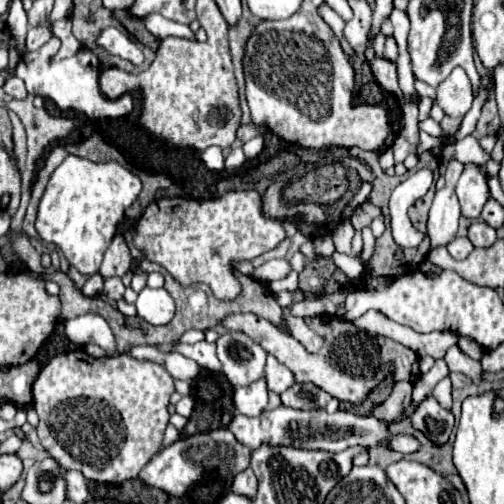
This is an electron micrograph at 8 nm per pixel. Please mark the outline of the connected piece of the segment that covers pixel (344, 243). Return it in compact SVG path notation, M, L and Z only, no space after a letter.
M340 221L340 225L338 225L336 231L332 233L336 251L340 251L340 253L352 253L352 251L350 251L350 241L352 241L352 237L354 237L354 227L350 225L350 221Z

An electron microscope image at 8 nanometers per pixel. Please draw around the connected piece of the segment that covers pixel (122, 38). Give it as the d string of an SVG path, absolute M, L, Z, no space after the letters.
M116 27L104 29L102 35L98 37L98 45L102 49L106 49L110 55L118 55L118 57L122 57L134 65L142 65L142 61L144 61L144 55L138 49L138 45Z

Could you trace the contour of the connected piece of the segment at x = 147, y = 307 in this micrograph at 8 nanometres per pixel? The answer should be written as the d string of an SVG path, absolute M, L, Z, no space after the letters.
M142 289L136 299L136 309L142 319L152 325L166 325L174 317L174 299L166 289Z

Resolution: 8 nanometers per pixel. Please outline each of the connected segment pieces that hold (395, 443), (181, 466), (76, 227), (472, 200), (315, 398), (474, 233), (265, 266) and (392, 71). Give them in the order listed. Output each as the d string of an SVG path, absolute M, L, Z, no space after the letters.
M398 435L398 437L392 439L390 445L392 445L392 449L396 449L396 451L400 451L400 453L414 453L414 451L420 449L418 439L414 439L414 437L410 437L410 435Z
M216 429L210 433L192 435L188 439L178 439L170 447L164 447L142 471L140 479L150 487L162 489L172 497L184 497L190 493L206 475L206 471L218 471L220 477L232 477L244 471L250 463L250 449L236 441L228 429Z
M68 155L52 173L40 201L36 219L38 235L60 247L68 263L82 275L94 275L100 269L104 251L112 243L118 225L124 221L124 211L136 201L140 189L140 179L116 161L92 163L88 159Z
M476 163L464 165L464 171L456 185L456 195L460 199L462 215L470 221L478 219L482 213L482 207L490 199L490 189L488 189L482 169Z
M296 383L292 385L288 391L282 393L282 405L292 407L292 409L318 409L318 407L326 407L328 401L332 397L324 391L320 391L320 387L312 385L312 383Z
M472 221L468 227L468 239L474 247L490 247L496 241L496 231L482 221Z
M272 259L272 261L266 261L262 263L260 267L254 269L254 279L260 279L260 281L276 281L276 279L282 279L290 273L290 263L284 261L284 259Z
M376 57L370 67L372 67L372 73L374 73L376 81L378 81L386 91L390 91L390 93L394 93L394 95L402 95L402 91L400 91L400 87L398 87L398 77L396 77L396 65L394 65L392 61Z

